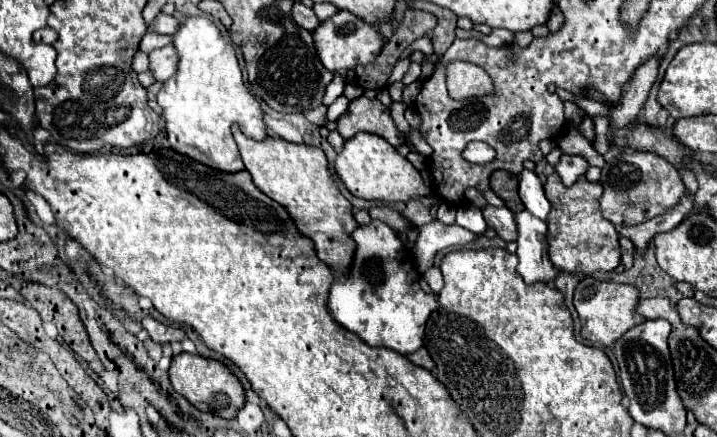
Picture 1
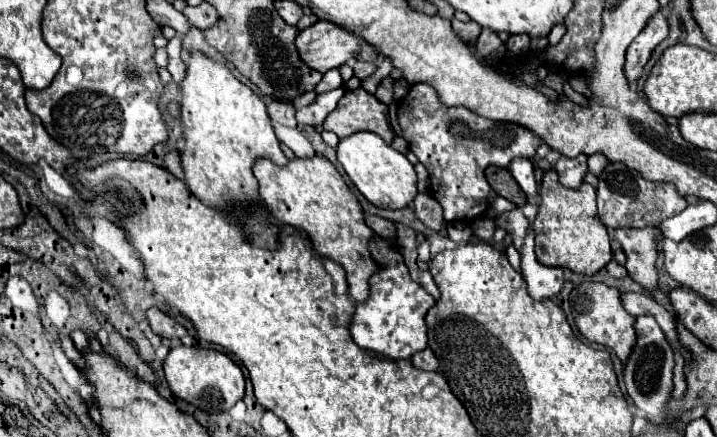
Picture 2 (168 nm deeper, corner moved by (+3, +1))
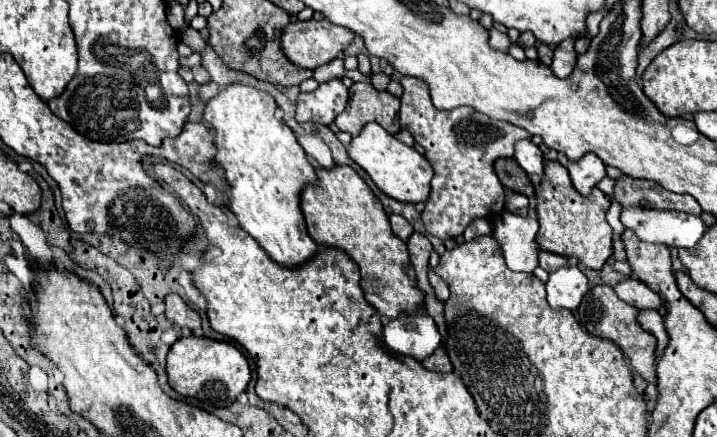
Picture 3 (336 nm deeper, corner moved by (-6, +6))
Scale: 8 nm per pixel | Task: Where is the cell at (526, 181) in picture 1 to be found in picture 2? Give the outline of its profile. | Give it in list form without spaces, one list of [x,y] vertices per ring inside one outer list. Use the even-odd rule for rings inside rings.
[[[526,157],[512,159],[508,171],[512,173],[512,177],[518,181],[520,189],[528,197],[536,197],[538,195],[538,185],[536,185],[536,179],[534,179],[534,165],[532,165],[530,159],[526,159]]]

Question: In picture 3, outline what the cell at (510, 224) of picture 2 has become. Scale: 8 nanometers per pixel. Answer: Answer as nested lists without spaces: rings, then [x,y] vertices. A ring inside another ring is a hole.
[[[539,250],[539,266],[543,268],[543,270],[547,270],[547,272],[551,272],[551,270],[557,270],[557,268],[561,268],[561,266],[565,266],[567,264],[567,258],[563,258],[563,256],[557,256],[557,254],[549,254],[549,252],[541,252]]]

